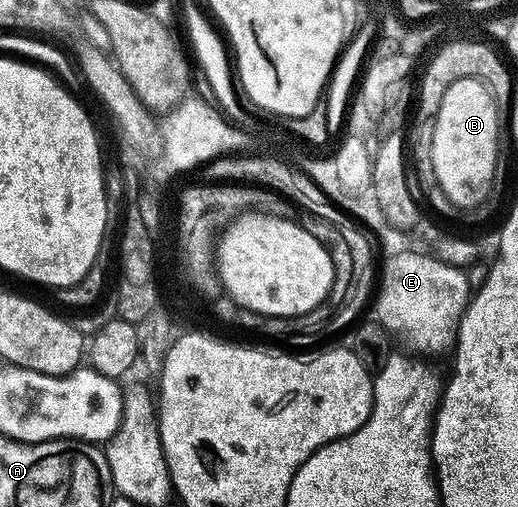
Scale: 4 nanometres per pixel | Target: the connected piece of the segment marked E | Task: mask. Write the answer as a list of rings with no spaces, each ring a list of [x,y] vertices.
[[[403,250],[396,252],[378,272],[380,289],[376,292],[374,319],[393,337],[408,340],[413,353],[424,358],[451,353],[460,333],[460,323],[468,308],[470,289],[463,267],[442,262],[434,256]]]

